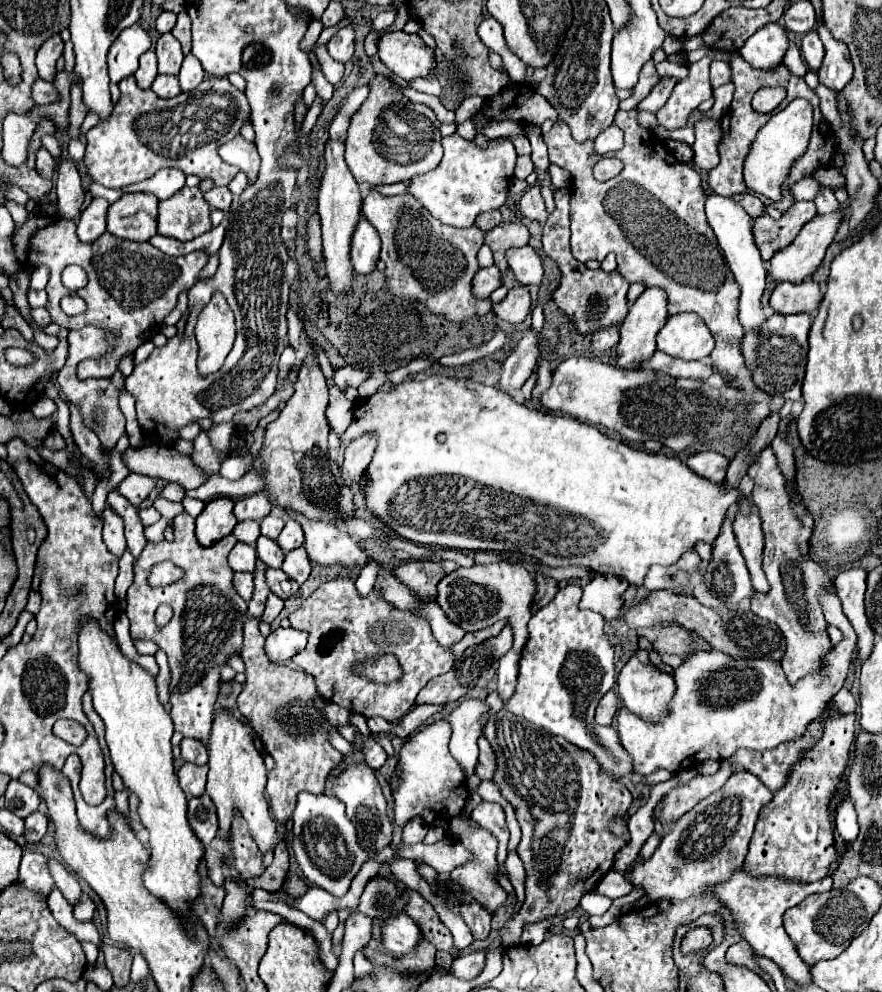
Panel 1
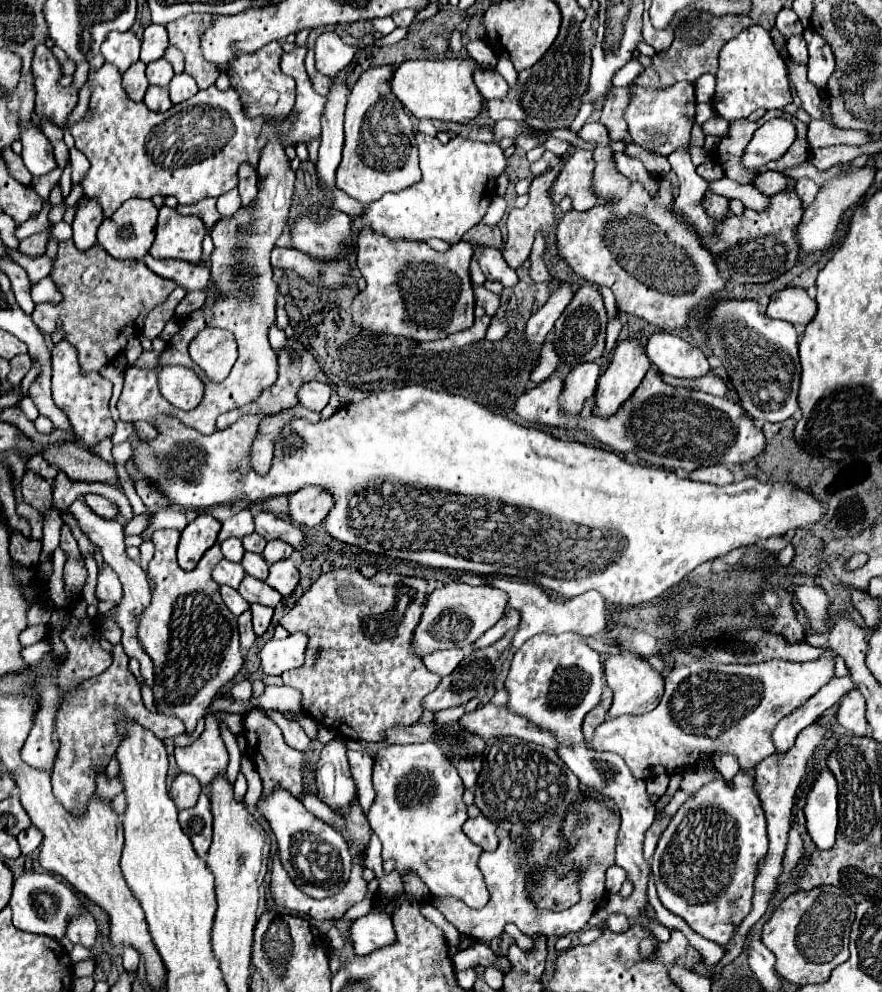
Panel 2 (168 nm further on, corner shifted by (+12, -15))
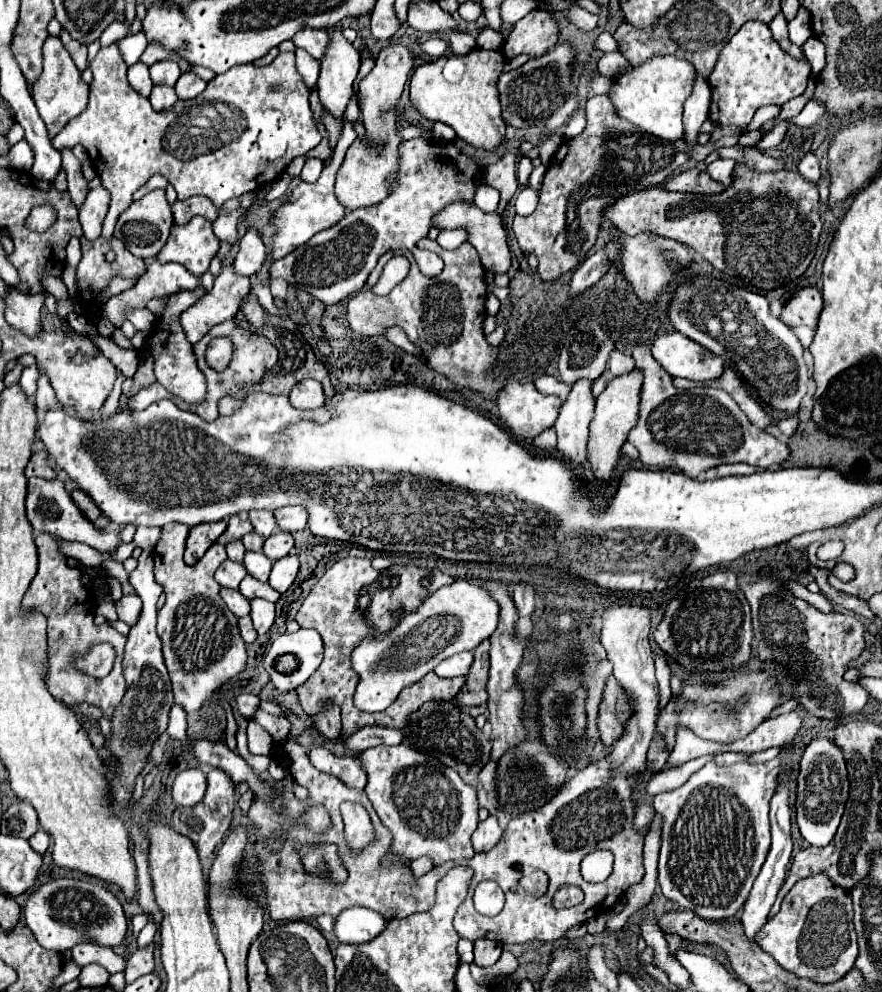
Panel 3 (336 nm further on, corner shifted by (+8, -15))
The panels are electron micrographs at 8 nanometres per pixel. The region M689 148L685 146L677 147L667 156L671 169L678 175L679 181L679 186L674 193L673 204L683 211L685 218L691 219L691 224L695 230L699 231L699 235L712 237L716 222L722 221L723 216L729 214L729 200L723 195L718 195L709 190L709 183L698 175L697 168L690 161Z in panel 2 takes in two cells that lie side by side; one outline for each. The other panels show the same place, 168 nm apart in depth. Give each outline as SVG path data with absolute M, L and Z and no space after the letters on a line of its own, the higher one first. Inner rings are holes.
M680 146L670 153L668 162L678 178L679 186L674 193L673 204L683 211L685 218L691 219L691 224L699 235L712 237L716 225L705 208L701 207L701 199L709 190L709 183L697 173L690 158L690 147Z
M710 190L701 199L701 207L705 208L706 213L715 219L715 222L722 221L723 216L729 214L729 200L723 195L718 195Z

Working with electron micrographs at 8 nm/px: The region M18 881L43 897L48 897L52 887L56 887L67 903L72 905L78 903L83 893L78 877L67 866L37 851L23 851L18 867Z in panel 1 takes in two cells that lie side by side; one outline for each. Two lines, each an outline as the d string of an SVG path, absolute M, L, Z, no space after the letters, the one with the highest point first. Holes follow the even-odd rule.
M23 851L18 867L18 881L43 897L48 897L52 887L55 887L47 859L43 853Z
M48 858L47 865L55 887L58 888L59 892L62 892L67 903L77 904L83 893L78 877L67 866L63 865L60 860Z

